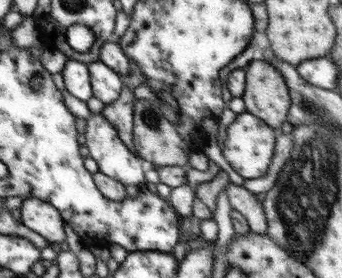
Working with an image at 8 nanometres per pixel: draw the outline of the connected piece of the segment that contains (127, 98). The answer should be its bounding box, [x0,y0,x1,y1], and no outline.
[101,85,135,152]

